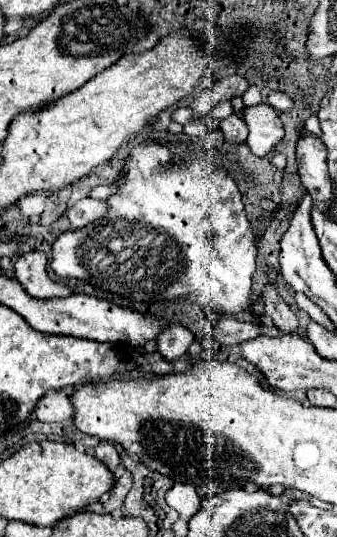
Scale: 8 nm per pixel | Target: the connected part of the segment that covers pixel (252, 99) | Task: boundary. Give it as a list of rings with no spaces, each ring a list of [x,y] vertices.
[[[255,85],[249,86],[248,90],[243,95],[242,99],[245,107],[247,105],[248,107],[251,107],[253,105],[258,105],[259,103],[262,103],[262,96],[260,90]]]

